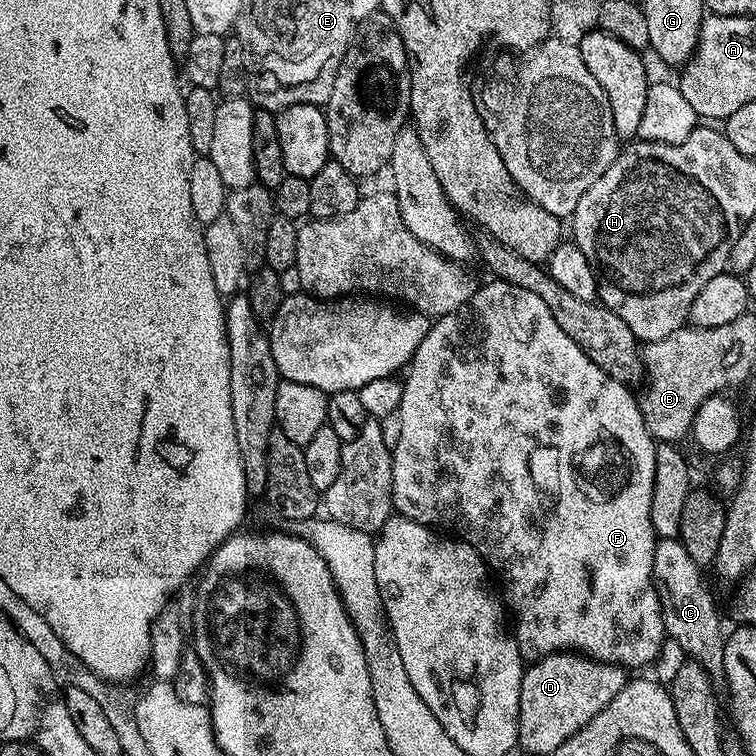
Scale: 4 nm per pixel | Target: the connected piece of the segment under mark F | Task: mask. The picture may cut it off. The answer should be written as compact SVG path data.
M492 278L489 281L489 284L481 283L477 287L476 293L460 309L439 317L433 323L432 328L426 334L426 338L422 338L422 346L418 346L418 350L412 355L411 364L406 369L408 377L403 377L402 380L404 389L402 390L402 402L400 403L399 410L400 417L402 418L402 430L398 433L398 438L391 445L393 509L399 515L410 518L414 522L427 524L429 528L443 530L453 537L464 540L470 546L474 546L474 550L484 559L485 564L494 573L498 584L498 579L500 579L501 585L499 584L499 587L502 589L502 599L507 611L510 613L511 619L514 621L514 635L517 644L520 645L520 650L525 661L540 660L544 656L549 656L555 652L574 652L582 656L589 656L591 660L601 660L607 664L619 664L625 670L640 668L643 664L651 665L655 661L666 639L662 606L660 605L658 590L654 586L654 578L652 577L654 574L654 550L656 549L658 537L654 526L650 522L650 498L654 494L654 454L656 453L657 441L653 440L652 435L646 430L646 422L640 413L640 402L634 395L633 389L627 384L610 378L610 374L602 371L584 353L582 346L578 346L578 342L574 342L574 338L570 338L570 334L566 334L566 330L562 330L562 326L558 326L558 322L554 322L554 314L550 314L550 310L546 310L546 302L542 302L542 298L538 298L538 294L534 294L530 290L522 290L522 286L510 286L510 282L506 282L505 280Z

